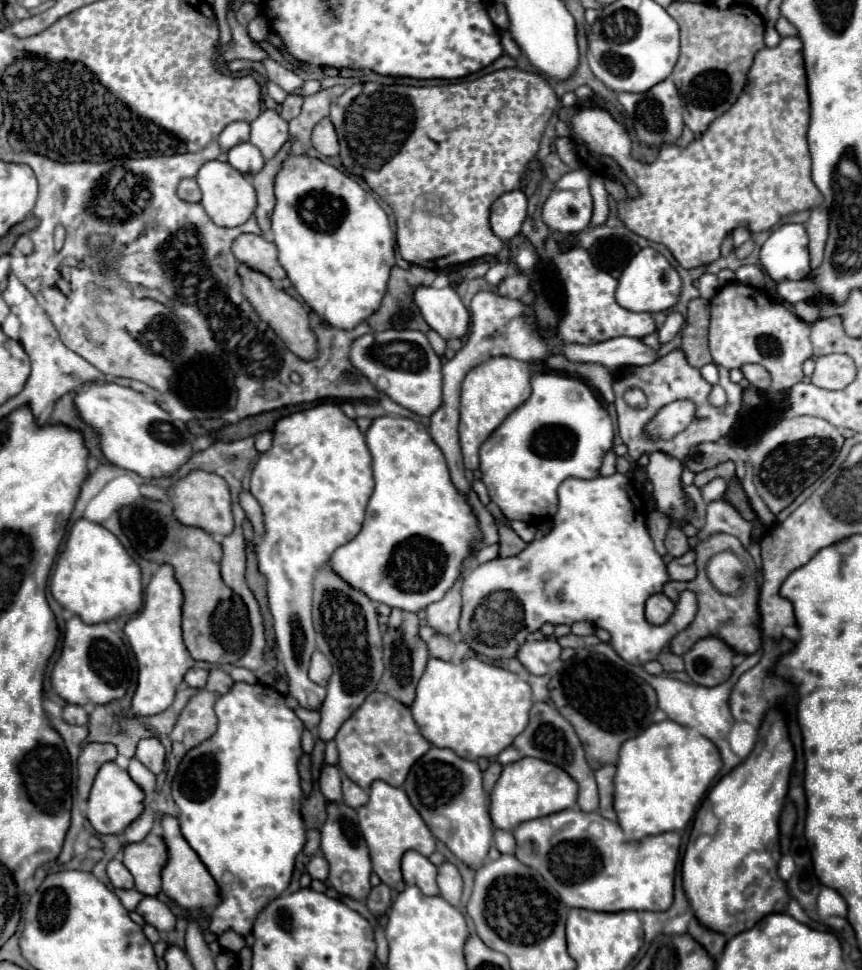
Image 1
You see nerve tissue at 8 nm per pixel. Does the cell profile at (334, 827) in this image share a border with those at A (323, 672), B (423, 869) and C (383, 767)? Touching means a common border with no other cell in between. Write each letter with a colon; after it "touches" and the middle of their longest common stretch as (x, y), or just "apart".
A: apart
B: apart
C: apart

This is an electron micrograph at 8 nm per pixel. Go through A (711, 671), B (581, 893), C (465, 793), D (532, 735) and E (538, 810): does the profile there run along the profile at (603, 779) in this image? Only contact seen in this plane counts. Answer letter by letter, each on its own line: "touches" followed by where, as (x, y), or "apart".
A: apart
B: touches (606, 817)
C: apart
D: touches (597, 789)
E: apart

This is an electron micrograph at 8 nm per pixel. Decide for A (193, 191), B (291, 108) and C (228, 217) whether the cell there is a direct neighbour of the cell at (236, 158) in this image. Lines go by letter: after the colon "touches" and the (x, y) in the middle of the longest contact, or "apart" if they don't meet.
A: apart
B: apart
C: touches (237, 169)

